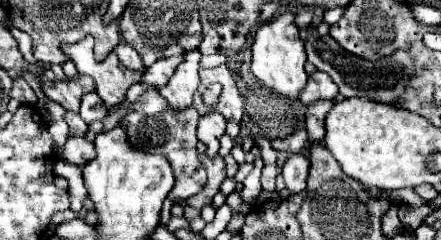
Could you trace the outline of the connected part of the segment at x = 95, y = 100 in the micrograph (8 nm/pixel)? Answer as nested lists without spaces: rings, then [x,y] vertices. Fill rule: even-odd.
[[[93,91],[82,96],[80,106],[80,116],[86,124],[92,124],[96,120],[104,120],[104,116],[108,114],[108,110],[104,108],[104,102],[100,96]]]

